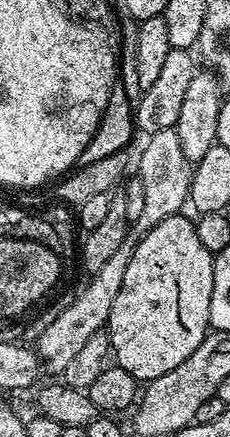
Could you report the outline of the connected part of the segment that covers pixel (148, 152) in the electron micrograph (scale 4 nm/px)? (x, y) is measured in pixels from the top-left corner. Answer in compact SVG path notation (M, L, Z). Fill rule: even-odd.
M176 128L158 133L148 134L145 146L141 149L141 158L136 158L136 176L143 183L144 210L139 221L131 225L127 239L123 239L119 251L103 263L103 267L97 269L85 285L85 290L66 304L64 311L59 314L53 323L47 327L43 335L35 342L35 352L41 358L44 368L57 375L64 374L67 363L75 359L76 353L87 344L91 335L102 332L108 326L111 315L111 303L115 303L115 295L119 295L119 287L123 287L123 274L127 271L127 263L131 263L131 255L135 247L141 241L151 227L163 223L163 219L178 216L181 208L186 208L189 200L189 180L192 177L192 166L187 155L183 155L183 146L179 143L179 135Z

